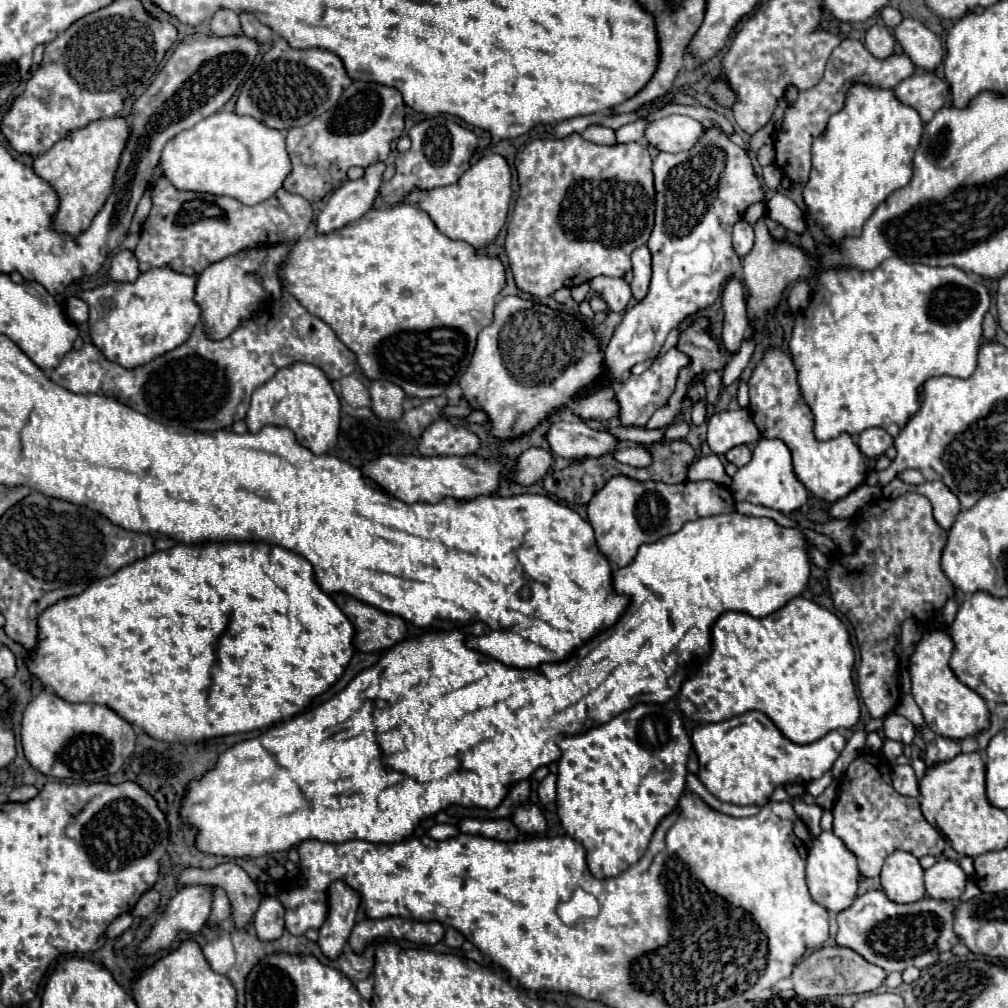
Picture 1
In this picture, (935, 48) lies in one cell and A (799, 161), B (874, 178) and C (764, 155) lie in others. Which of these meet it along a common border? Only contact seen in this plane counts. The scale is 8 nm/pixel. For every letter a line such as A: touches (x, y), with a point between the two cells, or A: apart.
A: touches (908, 58)
B: apart
C: apart

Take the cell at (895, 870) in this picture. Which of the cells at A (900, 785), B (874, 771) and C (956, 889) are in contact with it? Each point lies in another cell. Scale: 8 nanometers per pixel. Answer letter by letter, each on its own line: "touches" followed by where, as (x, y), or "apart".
A: apart
B: touches (894, 851)
C: touches (924, 883)

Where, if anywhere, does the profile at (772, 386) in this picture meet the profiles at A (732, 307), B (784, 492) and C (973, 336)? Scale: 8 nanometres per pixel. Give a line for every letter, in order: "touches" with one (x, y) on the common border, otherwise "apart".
A: apart
B: touches (791, 462)
C: touches (811, 409)

